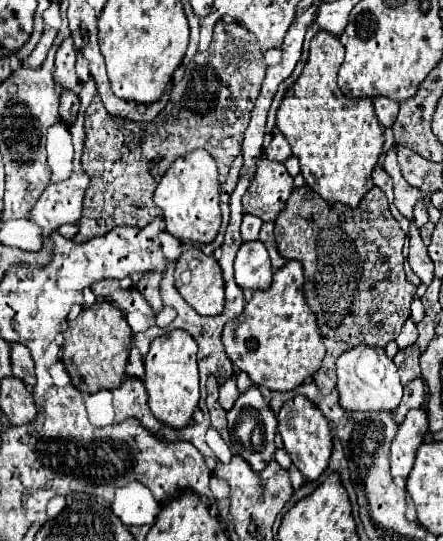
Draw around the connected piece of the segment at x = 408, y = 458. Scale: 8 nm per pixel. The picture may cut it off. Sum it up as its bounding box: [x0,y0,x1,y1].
[391,409,427,477]

